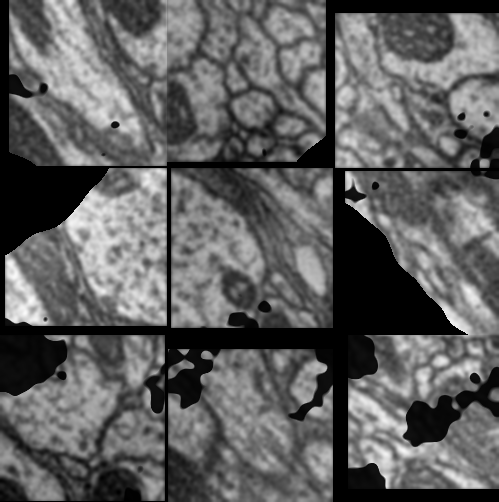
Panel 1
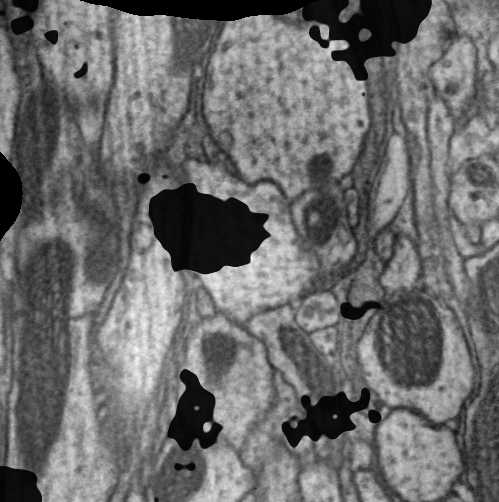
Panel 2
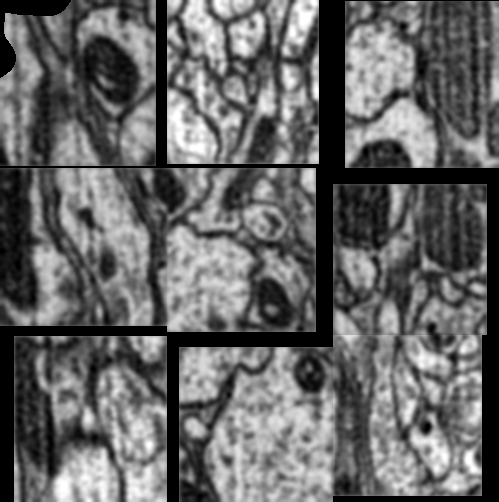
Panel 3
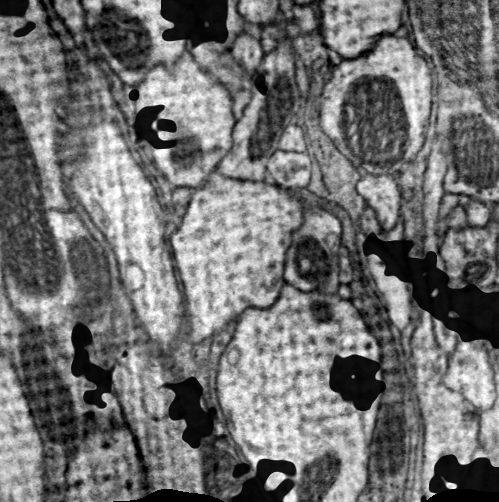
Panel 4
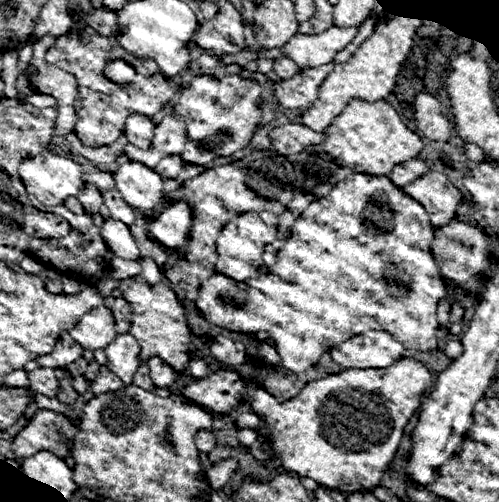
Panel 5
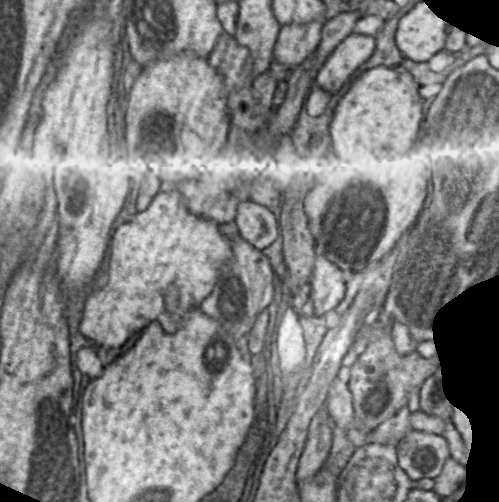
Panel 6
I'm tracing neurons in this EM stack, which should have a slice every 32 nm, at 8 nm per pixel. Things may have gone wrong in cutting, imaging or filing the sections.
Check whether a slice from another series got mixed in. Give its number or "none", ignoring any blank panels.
5

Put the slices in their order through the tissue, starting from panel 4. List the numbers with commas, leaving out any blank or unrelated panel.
4, 2, 3, 6, 1

